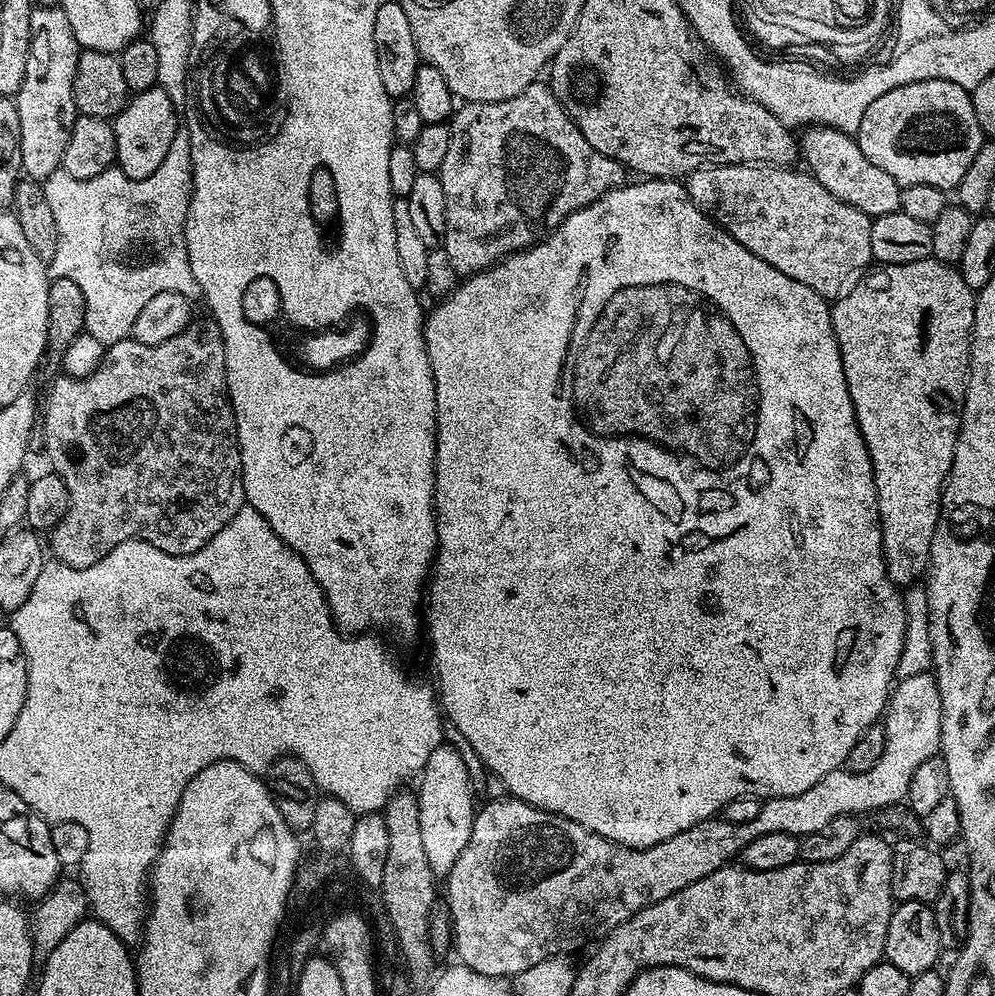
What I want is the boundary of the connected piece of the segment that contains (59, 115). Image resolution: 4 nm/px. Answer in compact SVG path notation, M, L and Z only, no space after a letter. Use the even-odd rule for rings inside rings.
M33 7L30 18L30 58L26 60L26 78L22 78L22 86L16 91L15 101L20 123L20 149L23 175L32 180L43 182L50 174L61 171L60 163L66 154L66 142L70 142L70 130L74 130L74 122L78 115L74 102L74 70L78 70L78 58L81 46L74 38L74 26L70 26L70 18L63 7Z

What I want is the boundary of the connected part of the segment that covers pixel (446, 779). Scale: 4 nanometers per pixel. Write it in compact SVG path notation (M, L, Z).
M433 747L418 777L418 783L422 847L426 849L430 870L437 877L444 878L454 862L458 862L458 854L466 850L466 842L470 842L470 830L478 811L477 805L472 805L472 776L458 749Z

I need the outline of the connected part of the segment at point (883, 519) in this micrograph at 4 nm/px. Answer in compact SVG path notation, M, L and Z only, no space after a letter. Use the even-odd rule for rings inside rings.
M929 258L918 262L873 267L864 279L858 282L858 286L854 286L854 290L850 290L850 294L846 294L841 300L837 300L831 305L832 329L836 335L842 366L846 374L846 386L850 390L856 421L860 427L862 438L866 442L866 450L870 454L870 462L872 463L886 570L889 578L898 586L915 585L928 570L928 555L932 549L940 517L940 497L944 491L944 482L948 478L948 471L952 469L956 439L960 433L960 414L964 410L964 392L968 388L968 365L972 350L971 334L974 326L976 298L977 293L970 286L966 286L959 267L943 264L938 259Z

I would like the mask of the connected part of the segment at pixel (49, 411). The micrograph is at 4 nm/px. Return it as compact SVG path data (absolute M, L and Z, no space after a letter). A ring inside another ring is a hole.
M211 318L193 319L192 323L187 324L178 334L174 334L174 338L170 338L161 344L143 344L134 339L119 340L113 344L107 345L104 350L104 357L98 366L98 370L94 370L94 374L89 376L66 376L57 375L58 378L48 388L48 397L42 400L42 432L44 428L44 448L48 451L48 460L51 471L62 478L62 482L66 482L66 490L70 494L70 506L66 510L66 514L60 519L52 532L52 548L50 544L50 552L52 552L57 561L71 568L85 568L86 566L94 566L94 562L98 562L102 558L106 558L110 554L110 550L114 550L118 546L122 546L122 542L127 540L145 540L147 544L152 544L158 550L162 550L171 556L189 556L198 550L202 550L202 546L206 546L206 542L210 542L210 538L214 538L214 534L218 534L218 530L222 530L222 526L226 526L230 522L230 518L234 518L234 514L238 514L240 508L245 507L244 499L244 483L242 482L242 454L238 446L238 430L236 429L236 415L232 409L232 400L228 396L228 383L226 382L226 346L222 338L222 330L216 325L216 321Z

